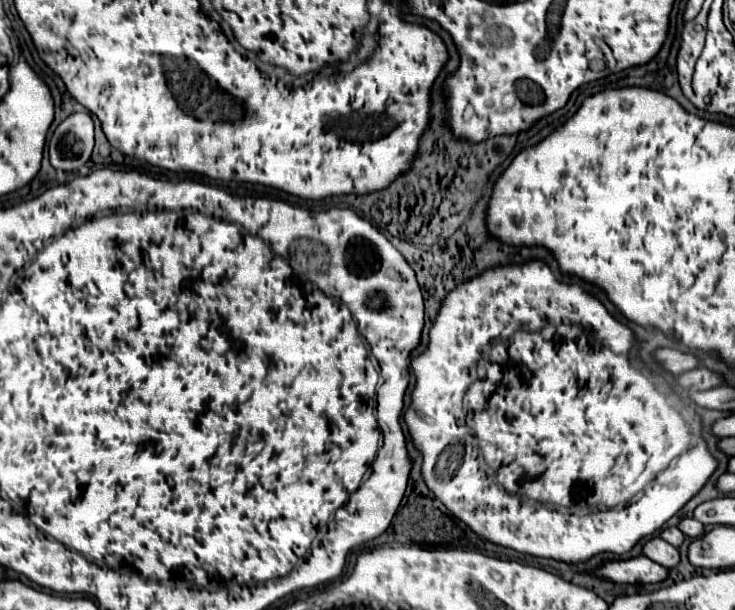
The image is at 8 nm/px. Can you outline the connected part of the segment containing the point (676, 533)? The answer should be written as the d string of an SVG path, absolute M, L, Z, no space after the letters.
M669 526L669 528L665 528L665 530L661 530L661 534L659 534L659 538L663 538L665 542L669 542L671 546L675 546L675 548L679 548L681 546L681 542L683 542L683 532L677 528L677 526Z

